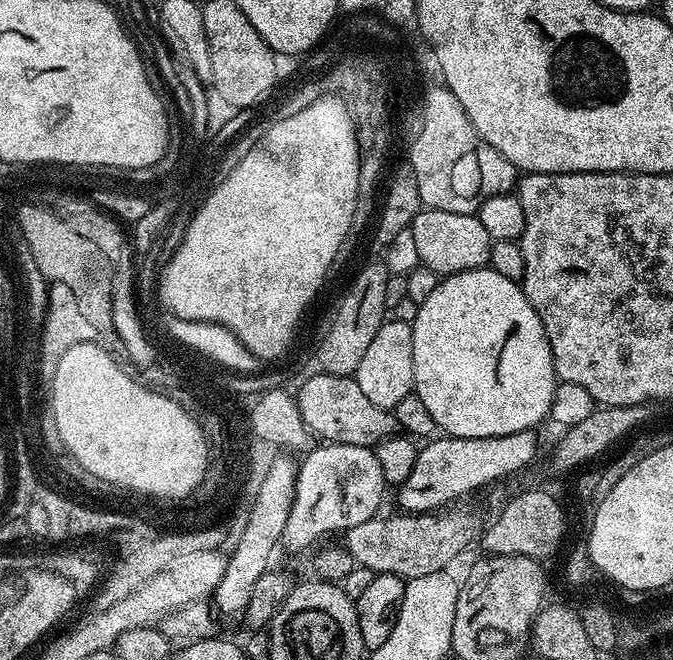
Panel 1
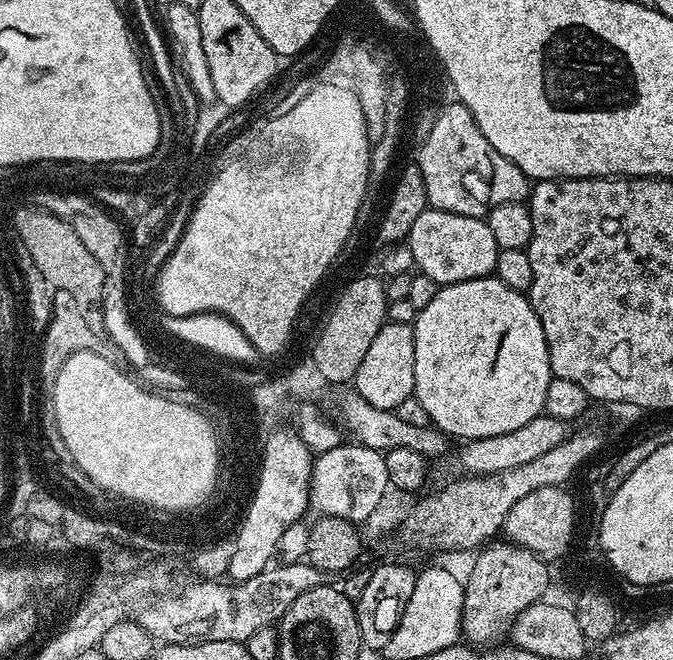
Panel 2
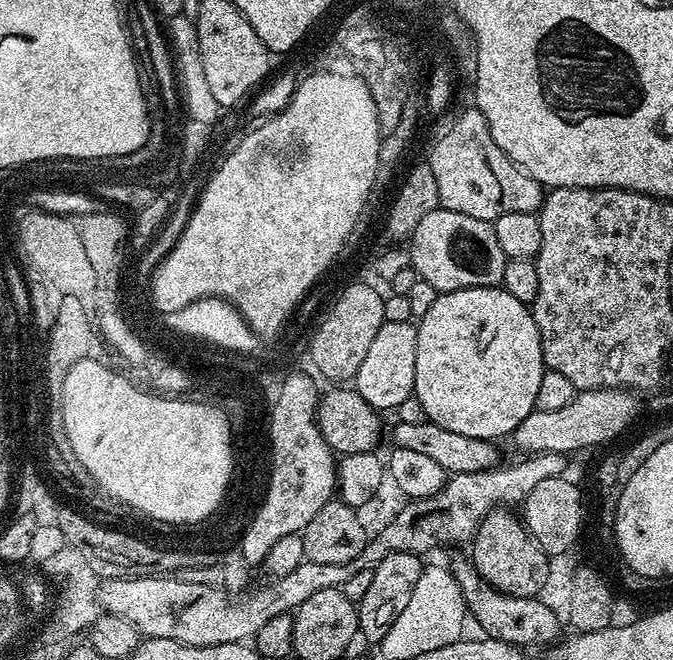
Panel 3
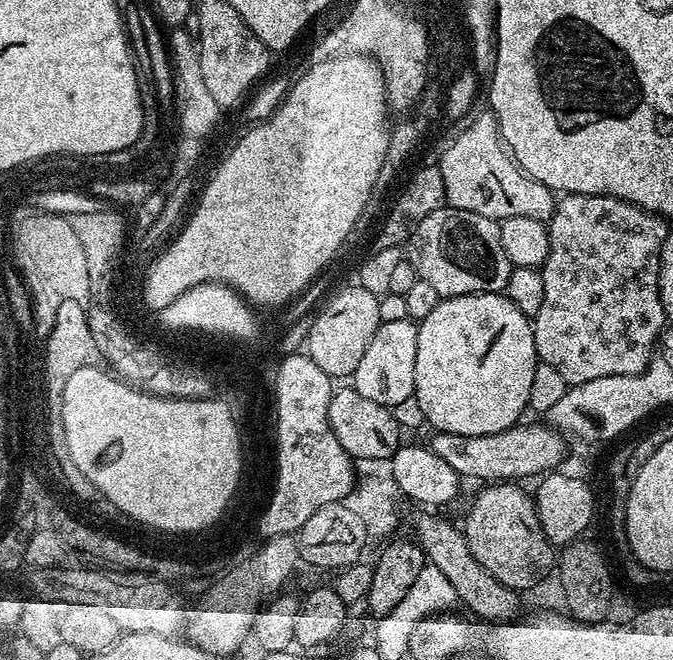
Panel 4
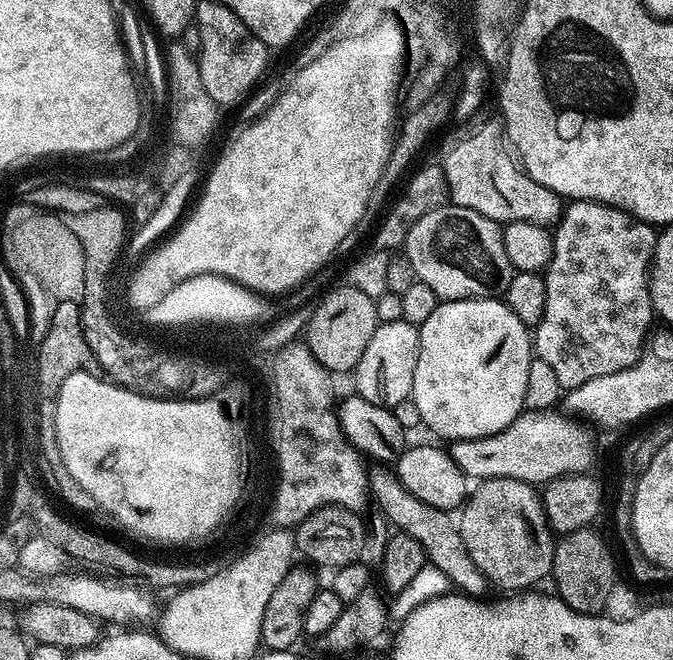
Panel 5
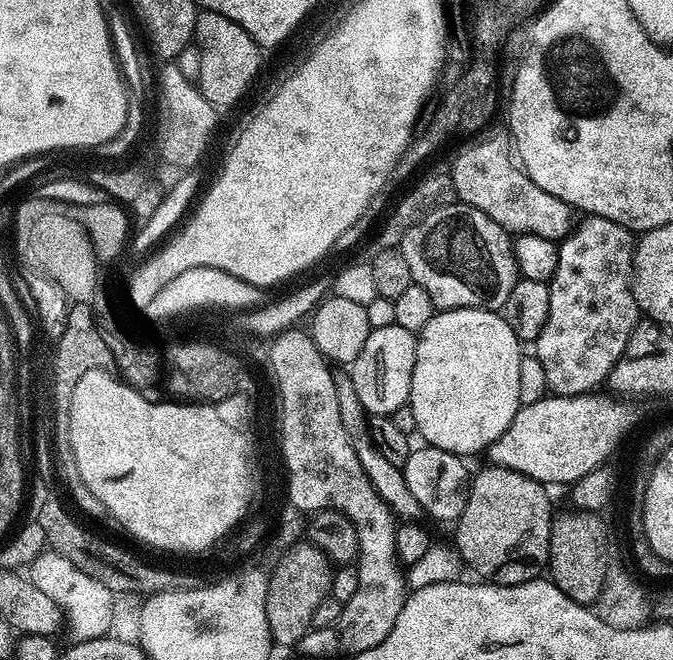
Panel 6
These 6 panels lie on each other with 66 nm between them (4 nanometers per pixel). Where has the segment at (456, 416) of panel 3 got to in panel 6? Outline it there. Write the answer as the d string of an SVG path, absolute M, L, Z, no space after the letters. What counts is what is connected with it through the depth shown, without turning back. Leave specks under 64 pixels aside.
M450 308L437 311L419 332L412 389L408 395L414 410L416 432L425 445L441 448L461 458L483 453L510 426L520 408L519 366L522 342L510 330L499 311L487 308Z

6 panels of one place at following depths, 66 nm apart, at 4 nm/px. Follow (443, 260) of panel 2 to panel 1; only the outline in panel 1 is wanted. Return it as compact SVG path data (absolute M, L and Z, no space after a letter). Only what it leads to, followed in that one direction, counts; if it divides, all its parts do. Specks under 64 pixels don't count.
M424 208L413 218L411 230L414 234L414 243L418 245L420 264L440 273L441 277L453 276L459 272L474 270L475 268L483 268L490 258L493 240L490 238L490 234L486 234L479 215L467 216L466 214L454 214L446 210L438 210L437 208Z

